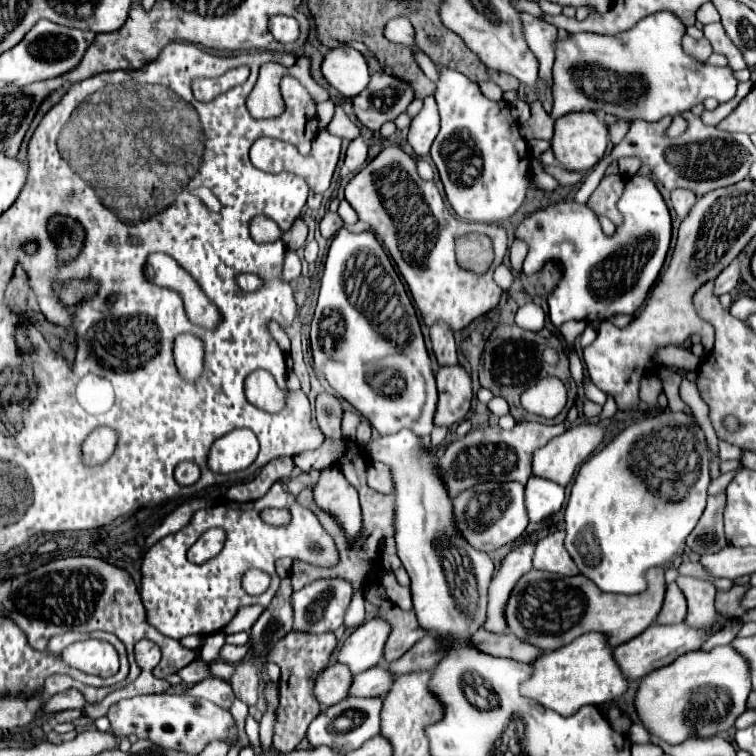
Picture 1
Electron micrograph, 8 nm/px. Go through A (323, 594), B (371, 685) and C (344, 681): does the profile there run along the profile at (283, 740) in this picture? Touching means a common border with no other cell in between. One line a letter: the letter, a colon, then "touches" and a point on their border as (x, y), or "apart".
A: touches (313, 633)
B: apart
C: touches (315, 686)

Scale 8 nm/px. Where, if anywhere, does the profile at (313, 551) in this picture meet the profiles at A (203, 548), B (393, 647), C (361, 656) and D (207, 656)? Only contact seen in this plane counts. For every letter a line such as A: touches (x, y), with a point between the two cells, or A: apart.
A: touches (198, 539)
B: apart
C: apart
D: touches (212, 632)

